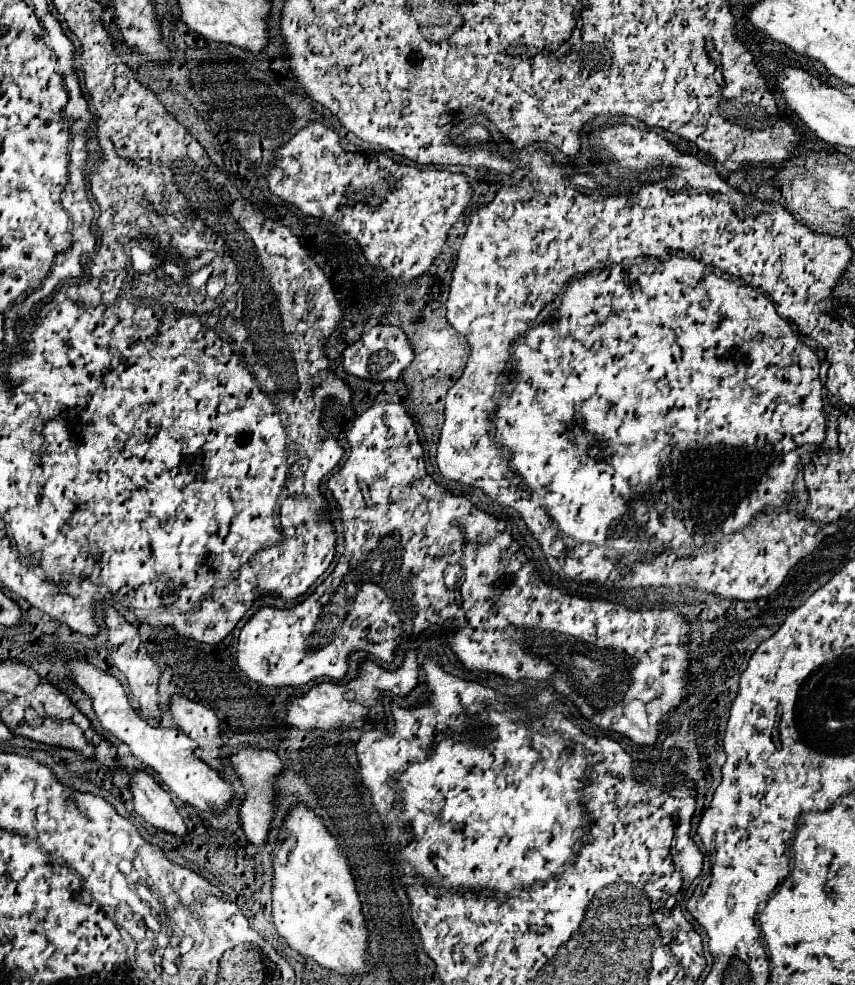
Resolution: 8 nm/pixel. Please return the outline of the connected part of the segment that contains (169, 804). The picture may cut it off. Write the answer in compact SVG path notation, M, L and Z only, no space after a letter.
M135 770L129 778L135 812L141 814L151 826L171 832L179 838L187 834L187 826L179 816L171 796L153 780L145 770Z

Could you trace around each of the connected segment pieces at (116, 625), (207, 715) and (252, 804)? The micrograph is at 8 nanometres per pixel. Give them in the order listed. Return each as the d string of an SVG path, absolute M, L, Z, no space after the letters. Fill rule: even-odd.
M107 606L103 610L105 614L105 626L109 630L109 638L107 638L107 650L109 650L109 660L125 674L129 690L133 700L137 702L139 710L145 716L159 716L159 704L157 704L157 678L159 678L159 666L157 662L145 652L143 644L139 644L139 634L137 630L121 616L117 614L117 610L113 610L111 606Z
M181 694L171 696L169 712L173 720L177 722L179 730L187 734L193 742L197 742L195 754L217 770L219 758L221 758L219 746L223 742L219 740L221 728L219 728L219 718L215 716L215 712Z
M239 748L235 754L229 756L229 762L233 766L233 770L237 772L239 780L243 782L245 786L245 800L241 802L239 806L239 822L241 822L241 828L245 832L245 838L257 846L261 846L267 838L267 830L269 830L269 824L271 824L271 816L273 816L273 806L271 806L271 800L273 800L273 778L281 772L281 760L275 752L271 750L255 750L255 748Z

